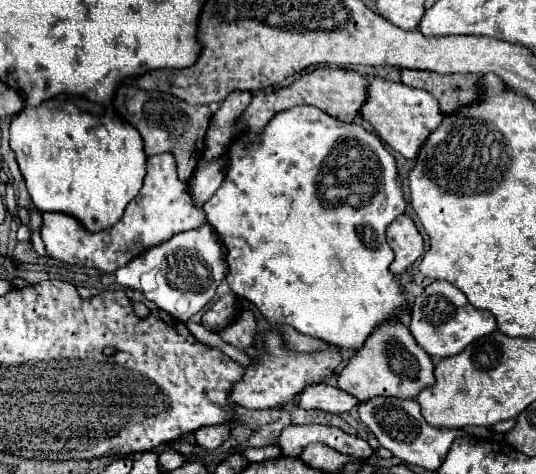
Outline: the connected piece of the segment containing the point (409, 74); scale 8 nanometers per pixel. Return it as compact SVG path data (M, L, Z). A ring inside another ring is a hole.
M400 69L400 77L404 85L432 93L438 99L442 113L452 113L476 99L478 75L440 75L432 71Z

